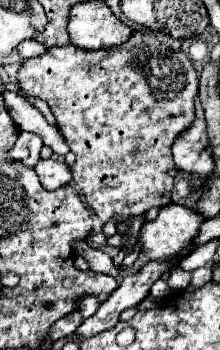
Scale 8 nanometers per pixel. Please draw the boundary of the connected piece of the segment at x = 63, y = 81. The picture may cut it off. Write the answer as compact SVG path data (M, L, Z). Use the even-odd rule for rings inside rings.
M143 28L143 30L135 30L131 34L131 38L125 42L125 44L119 44L117 48L107 48L107 50L81 50L77 48L75 44L65 44L65 46L53 46L49 48L45 54L41 54L39 58L29 58L29 60L23 60L19 72L17 72L17 84L19 84L19 90L25 94L25 96L35 96L35 98L41 98L49 104L53 116L55 116L55 122L57 122L57 128L59 132L63 134L67 146L71 148L71 152L77 154L77 162L71 166L73 170L73 180L75 184L83 190L85 194L85 200L87 204L93 208L93 212L99 216L101 222L109 222L109 220L115 220L117 224L117 232L123 234L123 244L121 244L121 250L125 250L127 254L135 250L135 242L133 238L129 236L129 226L125 226L125 220L129 218L135 218L135 216L141 216L145 214L149 208L153 206L167 206L171 202L171 190L173 190L173 178L177 174L177 166L173 164L173 156L171 156L171 144L173 140L191 124L191 120L195 118L195 106L193 106L193 100L197 96L197 70L193 66L193 60L185 54L185 52L179 52L179 50L171 50L167 48L165 44L161 44L157 40L157 36L151 36L151 34L157 34L149 28Z

